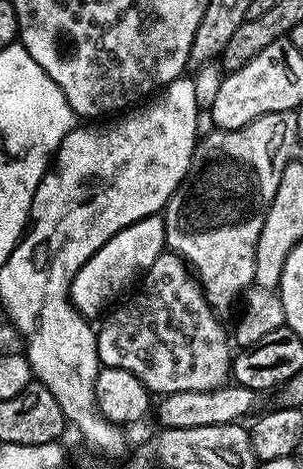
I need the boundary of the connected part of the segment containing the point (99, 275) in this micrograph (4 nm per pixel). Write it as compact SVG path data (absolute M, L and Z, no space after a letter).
M161 215L144 218L124 230L120 230L112 238L108 238L108 242L104 242L104 246L100 246L100 250L96 250L96 254L92 254L92 258L88 258L88 262L84 262L84 266L80 266L80 270L72 282L70 301L74 304L74 309L87 318L95 318L94 316L98 315L101 317L123 295L121 292L130 283L133 285L150 269L152 262L156 262L156 258L160 258L160 254L165 248L166 231Z

